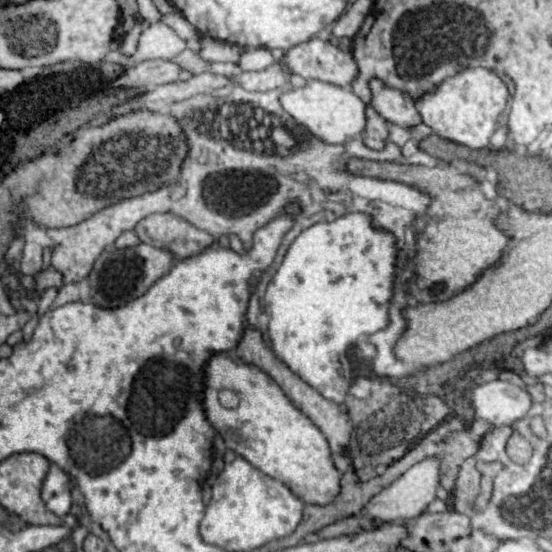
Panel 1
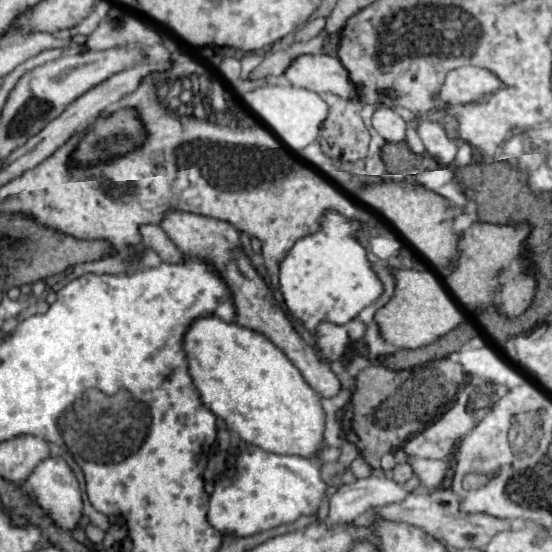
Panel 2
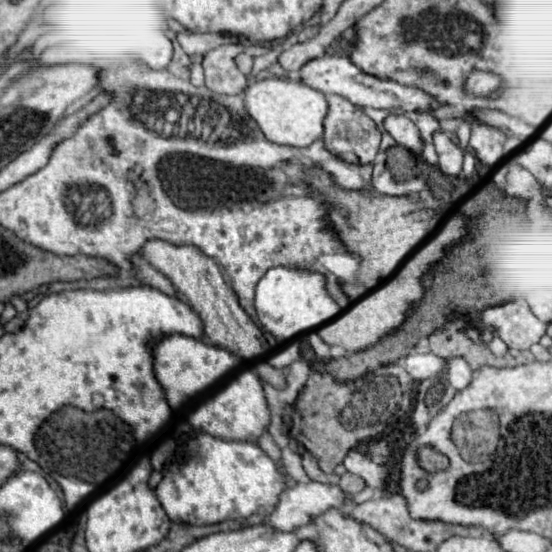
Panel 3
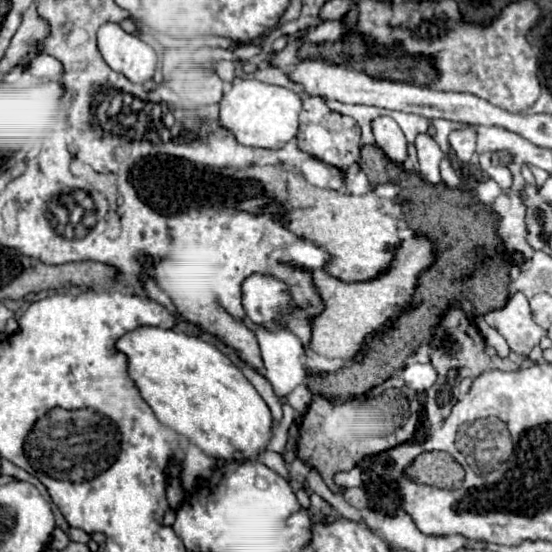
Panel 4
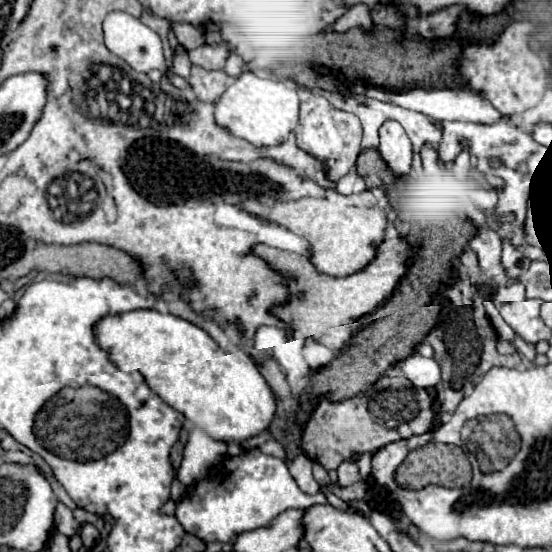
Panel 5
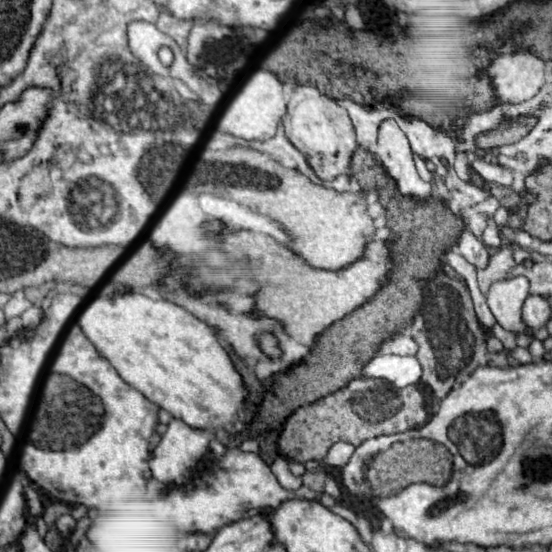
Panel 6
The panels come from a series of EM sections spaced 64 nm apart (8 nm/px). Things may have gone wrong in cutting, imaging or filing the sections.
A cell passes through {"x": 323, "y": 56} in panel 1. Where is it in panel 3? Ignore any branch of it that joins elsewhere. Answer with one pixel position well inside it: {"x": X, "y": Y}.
{"x": 333, "y": 76}

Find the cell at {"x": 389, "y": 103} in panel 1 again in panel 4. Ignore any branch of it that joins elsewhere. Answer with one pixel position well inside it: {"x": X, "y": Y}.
{"x": 388, "y": 134}

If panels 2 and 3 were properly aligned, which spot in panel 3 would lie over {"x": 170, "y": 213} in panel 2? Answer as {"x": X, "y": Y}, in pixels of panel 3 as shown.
{"x": 143, "y": 233}

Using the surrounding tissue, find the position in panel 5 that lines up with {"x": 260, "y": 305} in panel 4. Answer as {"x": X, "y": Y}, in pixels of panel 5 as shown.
{"x": 256, "y": 296}

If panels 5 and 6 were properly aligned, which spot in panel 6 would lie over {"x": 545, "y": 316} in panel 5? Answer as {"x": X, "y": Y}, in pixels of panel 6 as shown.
{"x": 533, "y": 315}

